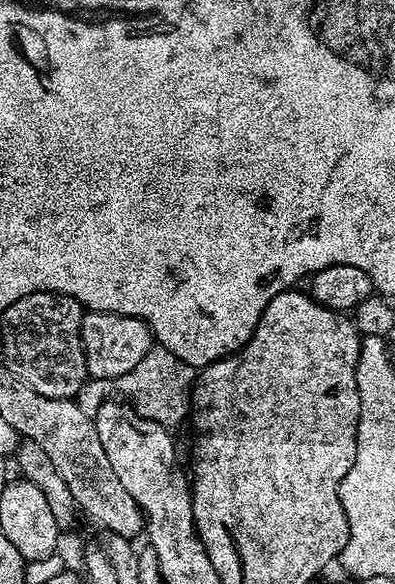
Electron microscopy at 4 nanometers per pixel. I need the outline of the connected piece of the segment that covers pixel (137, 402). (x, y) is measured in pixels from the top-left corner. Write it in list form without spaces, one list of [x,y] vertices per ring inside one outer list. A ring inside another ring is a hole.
[[[160,347],[150,349],[139,363],[127,375],[117,378],[115,388],[131,402],[142,417],[158,421],[160,425],[174,427],[181,420],[186,420],[191,409],[191,394],[195,384],[195,370],[193,366],[183,363],[171,351]],[[133,400],[133,401],[132,401]]]

